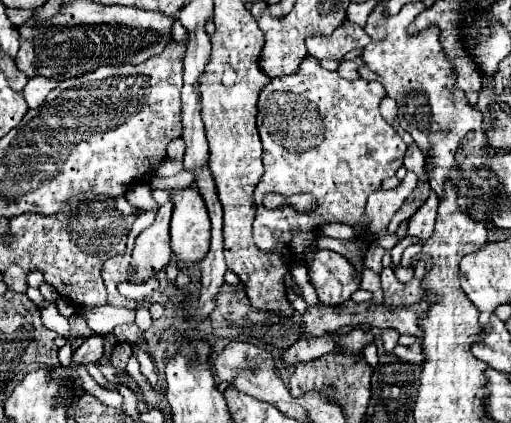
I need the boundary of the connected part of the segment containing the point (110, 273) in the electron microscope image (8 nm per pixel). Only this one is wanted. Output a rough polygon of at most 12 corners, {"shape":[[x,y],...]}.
{"shape":[[132,249],[112,257],[102,267],[108,305],[137,309],[150,302],[134,301],[118,293],[118,283],[128,281]]}

